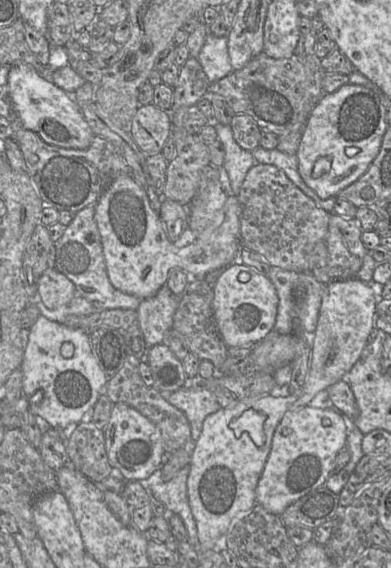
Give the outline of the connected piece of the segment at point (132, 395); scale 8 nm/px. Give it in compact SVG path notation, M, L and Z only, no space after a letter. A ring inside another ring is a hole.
M127 356L121 369L110 379L105 386L105 393L112 403L124 403L136 409L149 419L158 429L164 449L164 460L174 451L183 447L191 438L190 424L185 414L171 405L159 391L144 384L139 374L139 360Z

